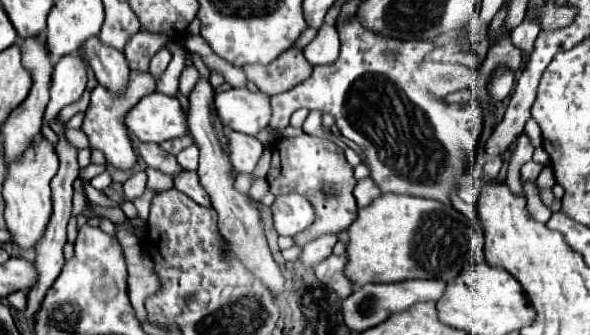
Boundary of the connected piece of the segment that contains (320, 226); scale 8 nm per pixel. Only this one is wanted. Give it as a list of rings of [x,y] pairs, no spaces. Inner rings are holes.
[[[300,134],[294,138],[278,138],[272,148],[272,166],[266,174],[266,180],[270,182],[270,192],[274,196],[280,194],[302,194],[310,200],[316,220],[310,228],[306,228],[302,234],[296,234],[296,244],[304,246],[310,240],[328,234],[328,232],[342,232],[356,220],[356,200],[354,200],[354,168],[346,162],[346,156],[342,148],[338,148],[334,142],[310,134]]]

